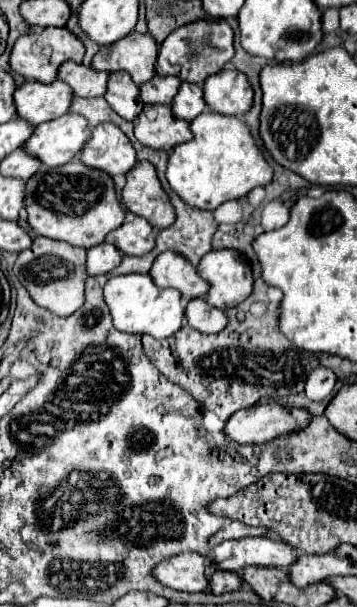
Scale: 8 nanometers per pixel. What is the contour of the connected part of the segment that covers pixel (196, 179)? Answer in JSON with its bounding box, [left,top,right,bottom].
[167,112,273,210]

